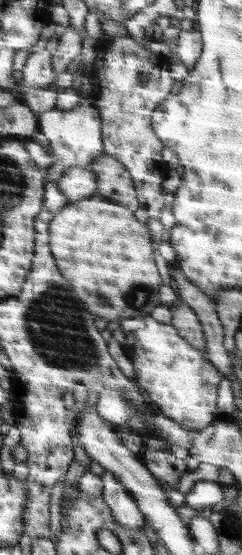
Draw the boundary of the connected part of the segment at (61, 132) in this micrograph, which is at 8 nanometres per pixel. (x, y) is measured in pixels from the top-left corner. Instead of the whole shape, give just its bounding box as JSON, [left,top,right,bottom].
[24,98,104,168]

